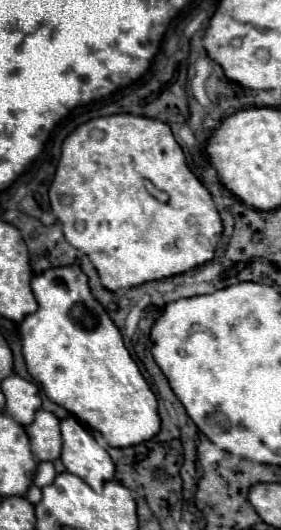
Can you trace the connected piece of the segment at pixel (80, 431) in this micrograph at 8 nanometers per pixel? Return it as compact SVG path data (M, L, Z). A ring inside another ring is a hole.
M65 417L61 421L61 435L61 461L69 473L81 477L93 491L99 491L99 487L103 487L103 481L113 479L115 465L109 453L75 417Z

